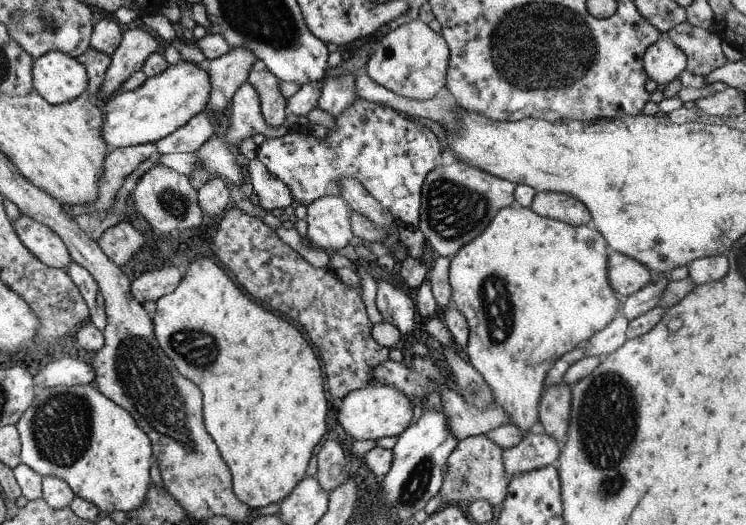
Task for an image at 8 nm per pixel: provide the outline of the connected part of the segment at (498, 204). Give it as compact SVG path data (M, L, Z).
M449 159L429 170L421 185L419 228L434 255L453 258L457 251L479 236L498 210L514 204L513 183L491 176L461 160Z

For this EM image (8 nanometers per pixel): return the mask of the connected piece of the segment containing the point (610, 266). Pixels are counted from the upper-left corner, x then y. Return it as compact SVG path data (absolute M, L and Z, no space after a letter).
M618 252L607 258L607 282L620 300L641 290L649 283L651 274L643 264Z

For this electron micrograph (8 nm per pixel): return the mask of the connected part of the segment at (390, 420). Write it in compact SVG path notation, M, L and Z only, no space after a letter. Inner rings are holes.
M369 382L363 388L345 394L336 406L339 426L354 441L376 441L383 436L397 436L411 424L413 416L409 400L399 390L377 382Z

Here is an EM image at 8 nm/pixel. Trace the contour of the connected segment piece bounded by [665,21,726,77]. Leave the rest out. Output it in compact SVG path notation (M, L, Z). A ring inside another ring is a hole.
M682 22L665 33L686 58L686 69L695 76L706 76L726 63L720 38L701 27Z

